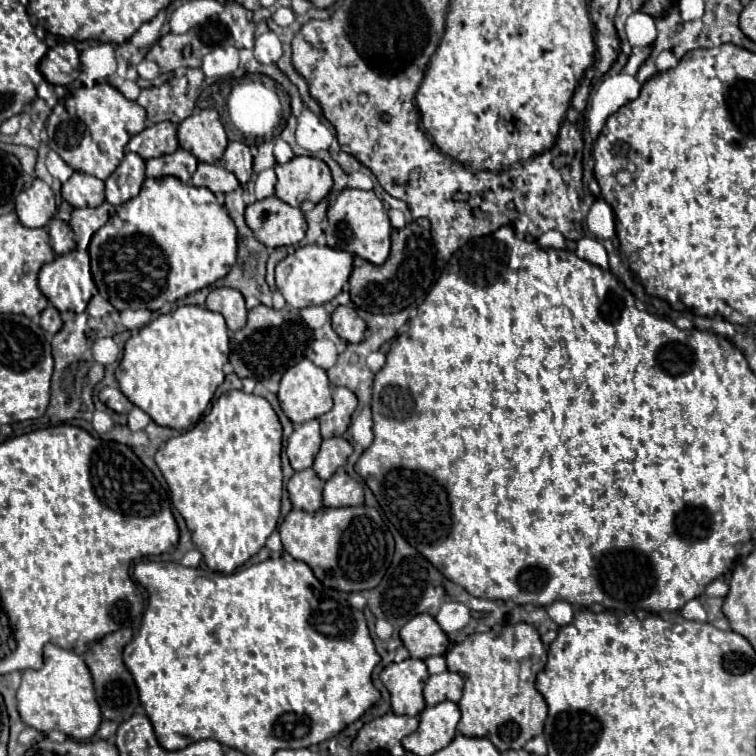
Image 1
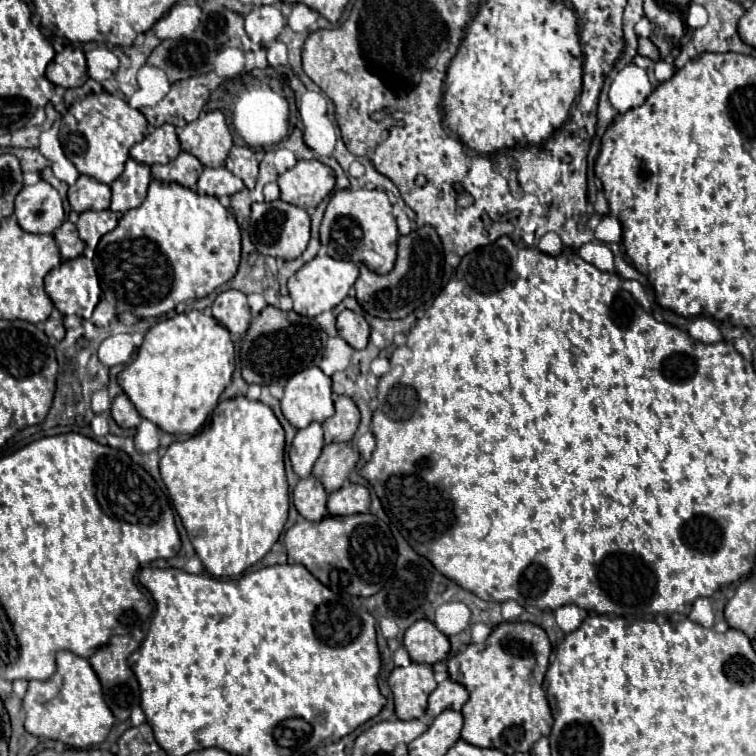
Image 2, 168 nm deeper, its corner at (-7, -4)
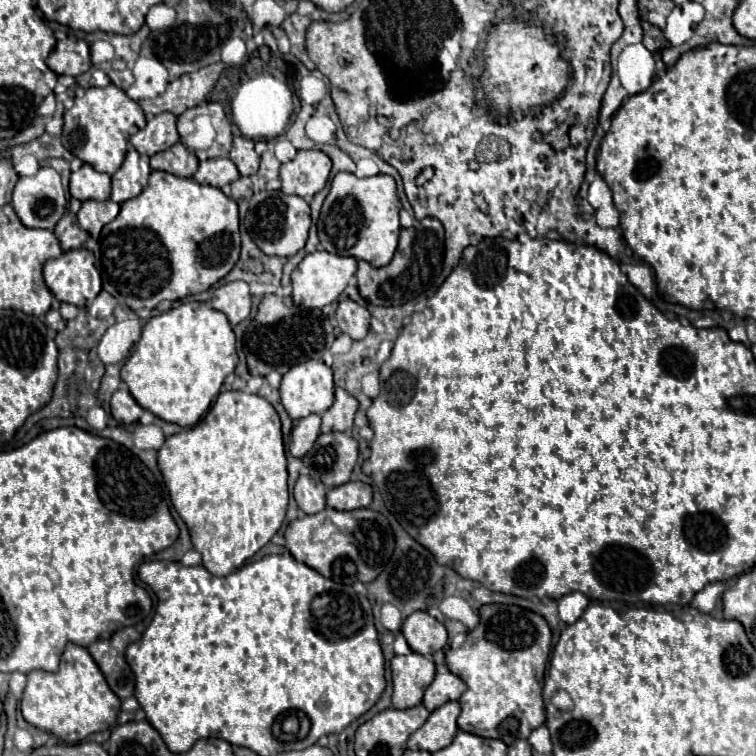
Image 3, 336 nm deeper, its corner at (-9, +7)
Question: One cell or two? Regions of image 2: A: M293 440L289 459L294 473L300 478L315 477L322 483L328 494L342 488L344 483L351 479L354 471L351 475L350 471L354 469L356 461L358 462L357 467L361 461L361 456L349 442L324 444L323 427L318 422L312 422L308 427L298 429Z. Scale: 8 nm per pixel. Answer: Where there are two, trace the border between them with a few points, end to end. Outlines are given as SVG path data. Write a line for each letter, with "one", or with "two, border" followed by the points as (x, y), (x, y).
A: two, border (325, 444), (313, 463), (311, 475)

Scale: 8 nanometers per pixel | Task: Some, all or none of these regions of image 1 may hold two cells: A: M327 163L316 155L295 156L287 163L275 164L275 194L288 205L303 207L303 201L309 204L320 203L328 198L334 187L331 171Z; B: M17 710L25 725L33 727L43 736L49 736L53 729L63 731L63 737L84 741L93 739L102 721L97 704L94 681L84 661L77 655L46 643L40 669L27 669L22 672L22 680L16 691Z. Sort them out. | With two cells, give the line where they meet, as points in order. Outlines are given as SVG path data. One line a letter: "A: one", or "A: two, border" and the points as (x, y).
A: one
B: one

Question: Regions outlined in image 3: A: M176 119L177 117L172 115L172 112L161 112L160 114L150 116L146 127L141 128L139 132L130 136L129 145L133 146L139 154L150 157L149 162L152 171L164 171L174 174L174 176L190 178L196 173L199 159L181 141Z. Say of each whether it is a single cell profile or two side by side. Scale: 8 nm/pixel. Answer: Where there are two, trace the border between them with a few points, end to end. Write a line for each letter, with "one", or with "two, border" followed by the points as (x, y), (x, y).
A: two, border (180, 141), (178, 140), (166, 149), (157, 151), (150, 157)

